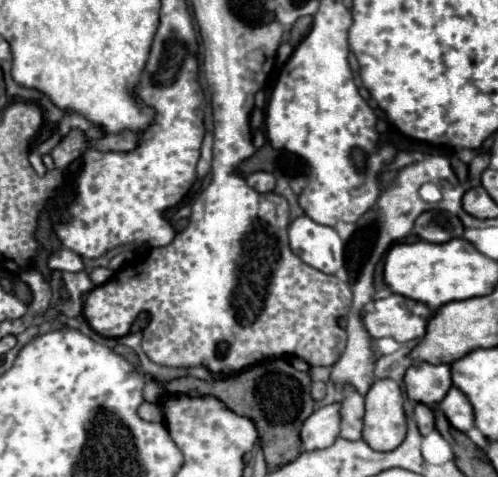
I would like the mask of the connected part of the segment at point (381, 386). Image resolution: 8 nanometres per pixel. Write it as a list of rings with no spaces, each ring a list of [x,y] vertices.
[[[376,380],[366,394],[362,438],[372,450],[394,450],[406,436],[402,392],[394,380]]]

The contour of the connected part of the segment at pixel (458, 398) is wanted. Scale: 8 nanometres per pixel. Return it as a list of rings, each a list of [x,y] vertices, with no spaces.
[[[450,388],[446,398],[440,402],[440,410],[444,412],[444,416],[448,418],[448,422],[460,430],[460,432],[468,432],[474,426],[474,412],[472,412],[472,404],[466,400],[466,396],[458,390],[458,388]]]

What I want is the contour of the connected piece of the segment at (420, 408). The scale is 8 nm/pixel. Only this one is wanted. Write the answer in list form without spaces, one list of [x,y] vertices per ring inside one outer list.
[[[418,404],[414,408],[414,422],[416,422],[422,436],[430,434],[434,430],[434,414],[432,414],[432,410],[426,404]]]

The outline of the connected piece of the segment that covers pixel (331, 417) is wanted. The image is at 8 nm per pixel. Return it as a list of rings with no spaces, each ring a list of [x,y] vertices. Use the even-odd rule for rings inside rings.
[[[328,404],[316,410],[304,424],[300,432],[300,452],[312,452],[328,448],[338,436],[338,404]]]

